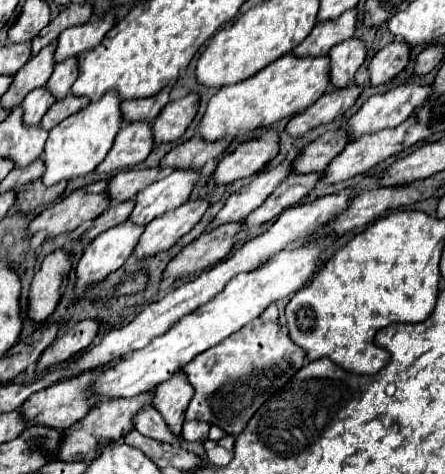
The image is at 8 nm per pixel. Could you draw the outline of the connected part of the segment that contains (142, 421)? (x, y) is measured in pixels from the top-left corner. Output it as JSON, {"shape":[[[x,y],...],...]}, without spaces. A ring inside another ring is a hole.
{"shape":[[[147,405],[143,407],[135,417],[133,417],[133,427],[147,435],[147,437],[153,437],[157,441],[163,441],[163,443],[173,443],[177,445],[181,441],[181,437],[175,437],[169,427],[163,423],[161,415],[157,413],[157,409],[153,405]]]}

